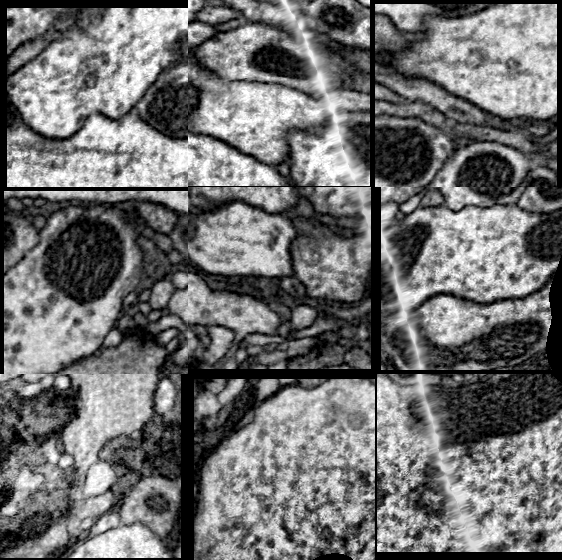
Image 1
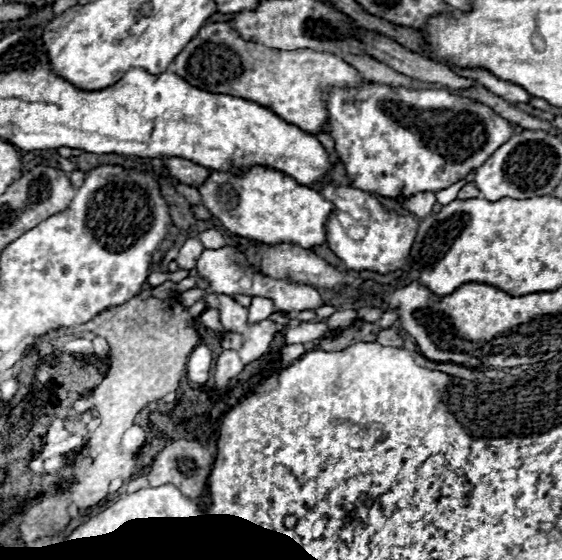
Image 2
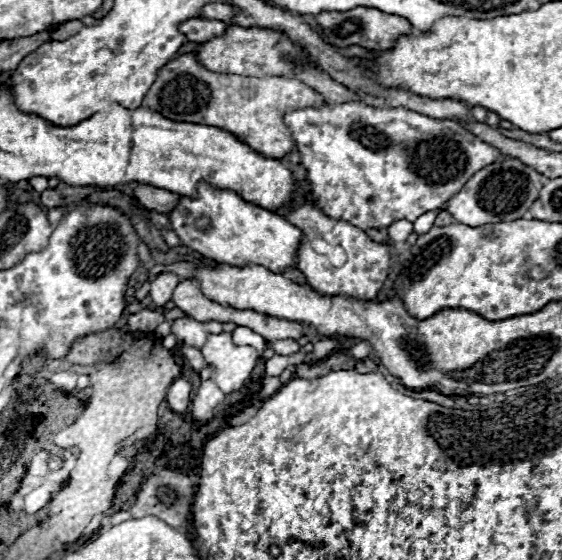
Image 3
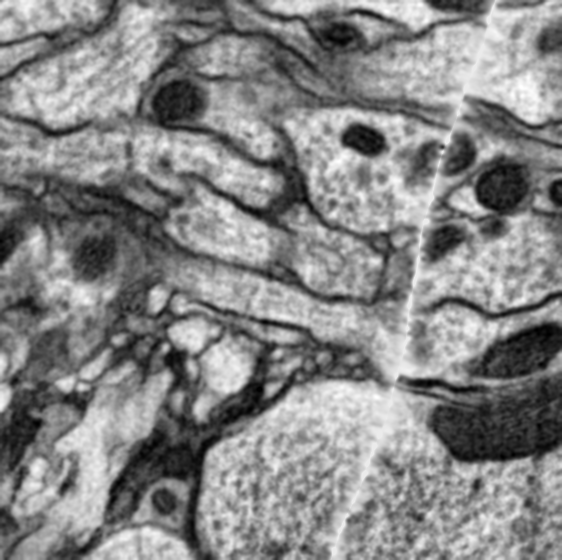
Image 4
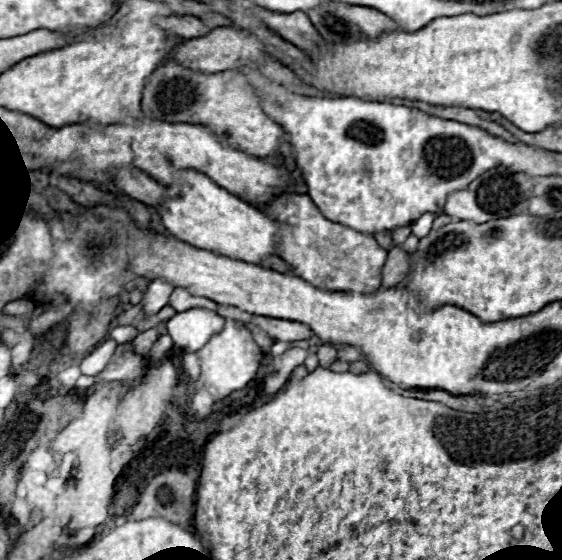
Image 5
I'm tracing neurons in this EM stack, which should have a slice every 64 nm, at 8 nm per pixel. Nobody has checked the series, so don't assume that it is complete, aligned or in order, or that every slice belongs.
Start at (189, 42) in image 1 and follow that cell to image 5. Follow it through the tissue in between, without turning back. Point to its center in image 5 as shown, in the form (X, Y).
(181, 27)

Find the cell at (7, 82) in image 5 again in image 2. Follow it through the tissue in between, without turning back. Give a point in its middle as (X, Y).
(144, 23)

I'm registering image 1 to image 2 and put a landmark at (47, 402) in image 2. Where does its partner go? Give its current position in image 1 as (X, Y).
(14, 445)

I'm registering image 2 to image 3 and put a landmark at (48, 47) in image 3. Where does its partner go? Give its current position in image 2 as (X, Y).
(74, 13)

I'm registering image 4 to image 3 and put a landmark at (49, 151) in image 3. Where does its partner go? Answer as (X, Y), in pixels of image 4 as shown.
(47, 157)

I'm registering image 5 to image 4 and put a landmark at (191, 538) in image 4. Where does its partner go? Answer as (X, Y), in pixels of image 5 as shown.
(193, 532)

